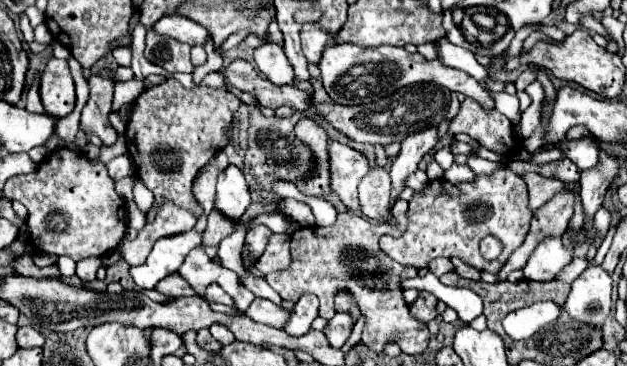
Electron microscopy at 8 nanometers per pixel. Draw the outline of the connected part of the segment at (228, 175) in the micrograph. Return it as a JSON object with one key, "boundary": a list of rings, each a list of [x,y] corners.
{"boundary":[[[229,165],[219,173],[215,207],[221,209],[225,217],[239,221],[249,203],[251,203],[251,197],[249,197],[249,189],[243,173],[235,165]]]}

